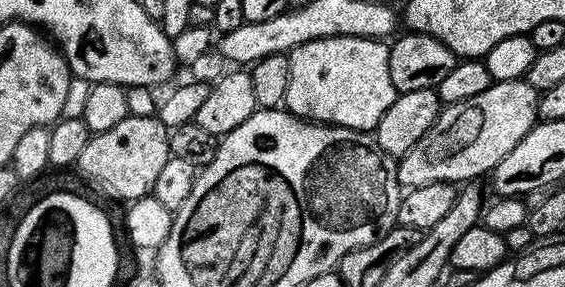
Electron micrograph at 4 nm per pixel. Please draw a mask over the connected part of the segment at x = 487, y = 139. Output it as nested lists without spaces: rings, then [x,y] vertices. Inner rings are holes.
[[[494,81],[483,95],[475,95],[472,99],[463,99],[463,103],[455,103],[442,108],[441,113],[435,119],[435,123],[397,161],[397,178],[403,187],[412,187],[414,185],[426,185],[427,183],[439,183],[447,181],[450,183],[469,183],[474,179],[481,179],[484,175],[492,174],[493,169],[515,148],[515,143],[527,135],[533,126],[539,120],[538,116],[538,98],[539,94],[536,89],[530,87],[528,81]]]

